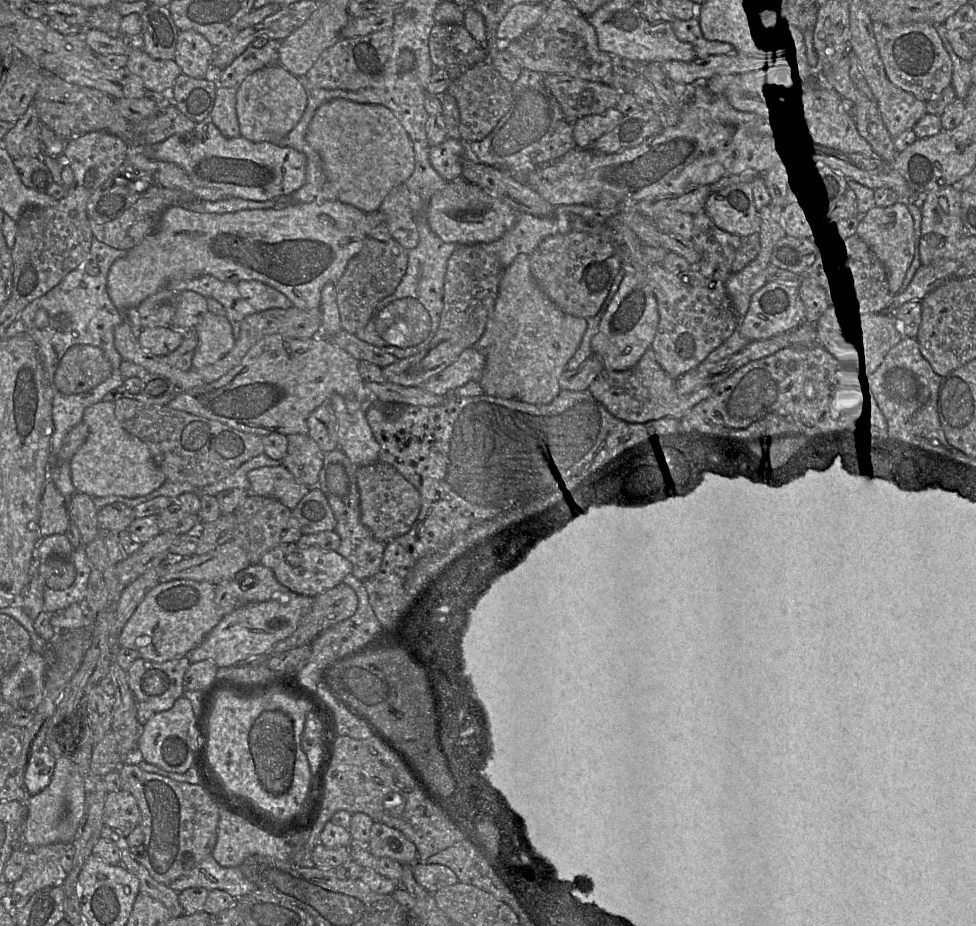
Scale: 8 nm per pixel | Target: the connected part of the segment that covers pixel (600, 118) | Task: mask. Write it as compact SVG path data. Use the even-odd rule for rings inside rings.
M611 108L603 114L579 118L574 126L574 137L578 148L587 148L595 140L611 132L624 115L617 109Z

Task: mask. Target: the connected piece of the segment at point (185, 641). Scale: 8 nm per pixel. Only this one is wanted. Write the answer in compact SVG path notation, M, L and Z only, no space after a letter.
M205 581L159 583L127 621L118 637L120 647L136 650L143 659L158 663L187 656L223 618L215 605L215 596L216 585Z

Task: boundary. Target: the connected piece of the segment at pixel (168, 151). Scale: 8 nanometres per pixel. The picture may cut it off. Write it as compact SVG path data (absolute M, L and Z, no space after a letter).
M206 119L204 122L206 122L206 128L204 130L202 129L202 132L200 131L200 136L197 135L196 128L194 130L193 135L191 135L190 133L184 133L184 134L177 133L168 137L167 139L163 140L160 143L157 143L153 146L149 146L150 147L149 150L143 153L145 153L146 156L149 157L150 159L164 161L164 162L171 162L178 165L187 173L187 175L195 185L199 187L214 188L221 190L224 193L225 197L235 197L235 198L254 200L254 201L267 201L278 198L280 196L290 195L294 191L301 188L305 183L307 157L304 153L299 152L291 147L287 147L287 146L283 147L271 142L253 142L242 136L238 136L236 138L226 138L221 134L221 132L214 125L214 123L210 121L210 119Z

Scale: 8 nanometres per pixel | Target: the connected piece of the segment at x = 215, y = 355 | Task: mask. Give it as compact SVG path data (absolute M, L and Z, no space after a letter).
M208 311L194 329L198 337L198 345L192 358L194 369L215 363L234 346L235 337L227 316Z

